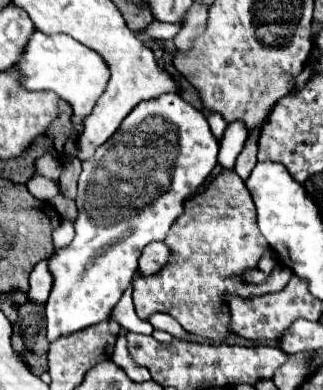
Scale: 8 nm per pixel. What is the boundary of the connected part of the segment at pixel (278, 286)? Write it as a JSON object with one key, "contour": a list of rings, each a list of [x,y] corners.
{"contour":[[[221,171],[203,193],[197,193],[185,203],[183,215],[171,225],[165,239],[167,247],[173,251],[171,263],[151,277],[135,277],[133,281],[133,303],[141,319],[149,319],[151,313],[169,313],[187,333],[209,341],[221,341],[233,335],[227,329],[231,315],[223,295],[263,295],[281,291],[289,283],[293,273],[287,267],[275,267],[261,285],[247,285],[237,279],[245,269],[255,267],[269,247],[257,227],[255,211],[239,211],[233,207],[255,209],[243,179],[235,171]]]}

